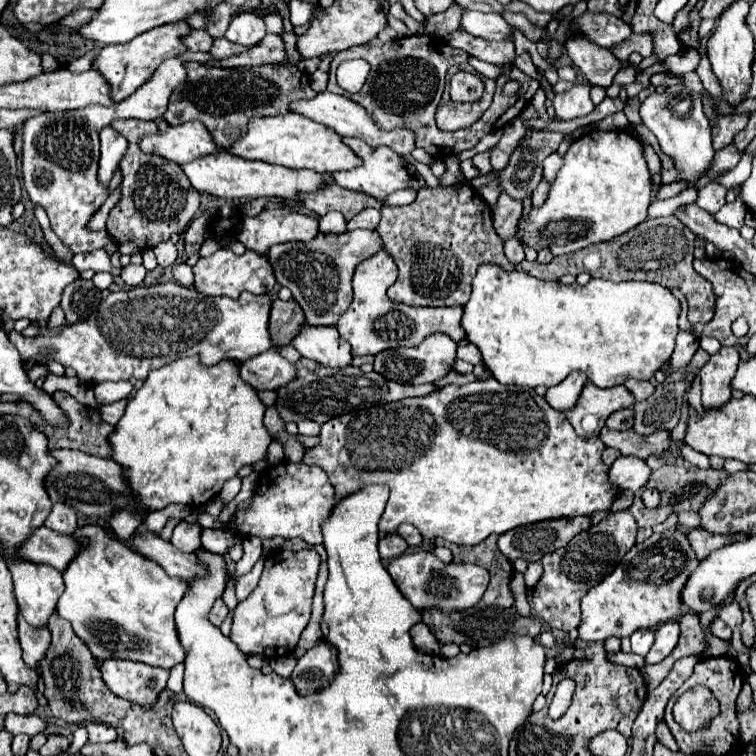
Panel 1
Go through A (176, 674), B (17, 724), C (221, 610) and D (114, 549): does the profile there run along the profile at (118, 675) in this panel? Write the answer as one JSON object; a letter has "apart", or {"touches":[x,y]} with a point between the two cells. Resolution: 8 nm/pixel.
{"A":{"touches":[168,678]},"B":"apart","C":"apart","D":{"touches":[137,661]}}

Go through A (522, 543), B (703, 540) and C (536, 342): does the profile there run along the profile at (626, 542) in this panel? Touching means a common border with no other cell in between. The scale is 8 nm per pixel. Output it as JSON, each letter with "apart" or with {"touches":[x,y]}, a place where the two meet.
{"A":{"touches":[565,545]},"B":"apart","C":"apart"}

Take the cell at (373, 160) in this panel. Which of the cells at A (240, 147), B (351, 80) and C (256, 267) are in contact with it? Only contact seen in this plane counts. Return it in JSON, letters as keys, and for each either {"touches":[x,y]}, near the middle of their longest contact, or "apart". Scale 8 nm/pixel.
{"A":{"touches":[354,153]},"B":"apart","C":"apart"}

